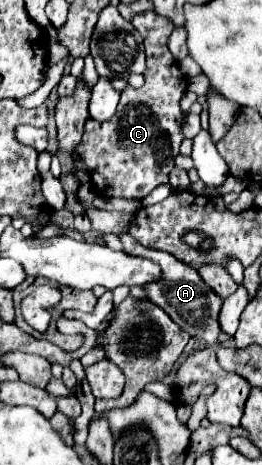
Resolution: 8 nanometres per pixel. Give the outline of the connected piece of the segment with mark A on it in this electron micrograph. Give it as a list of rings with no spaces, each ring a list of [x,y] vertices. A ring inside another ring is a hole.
[[[121,233],[119,235],[121,243],[123,243],[123,251],[127,255],[135,255],[135,257],[145,257],[151,259],[153,263],[157,263],[161,267],[161,279],[143,285],[147,297],[159,305],[183,331],[187,331],[193,339],[203,341],[207,345],[217,343],[219,335],[221,335],[221,325],[219,325],[219,311],[223,305],[223,299],[219,295],[215,295],[215,291],[211,291],[211,287],[207,287],[207,283],[201,279],[201,275],[197,273],[197,269],[189,267],[187,263],[175,259],[173,255],[167,255],[163,251],[155,251],[149,247],[143,247],[141,243],[137,243],[129,233]]]

